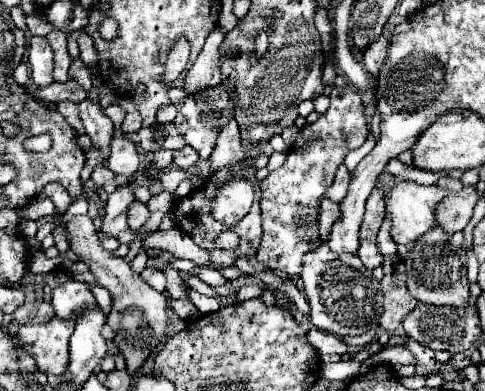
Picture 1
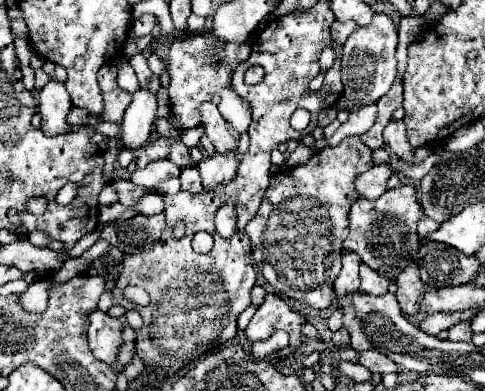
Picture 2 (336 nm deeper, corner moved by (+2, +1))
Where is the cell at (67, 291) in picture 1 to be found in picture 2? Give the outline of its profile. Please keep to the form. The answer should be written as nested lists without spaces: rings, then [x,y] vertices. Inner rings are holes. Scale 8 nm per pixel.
[[[93,309],[89,315],[89,347],[93,355],[107,365],[113,363],[117,357],[117,349],[123,343],[121,331],[123,325],[117,317],[111,317],[101,309]]]

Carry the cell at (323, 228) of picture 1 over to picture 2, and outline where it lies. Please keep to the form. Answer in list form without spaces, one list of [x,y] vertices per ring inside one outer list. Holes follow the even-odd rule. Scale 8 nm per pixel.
[[[411,185],[389,189],[379,199],[359,197],[359,201],[351,205],[349,235],[343,241],[343,249],[359,253],[365,265],[375,269],[377,273],[385,273],[389,281],[395,281],[399,269],[403,269],[409,259],[417,259],[419,249],[417,219],[421,215],[423,211],[417,203],[417,191]]]

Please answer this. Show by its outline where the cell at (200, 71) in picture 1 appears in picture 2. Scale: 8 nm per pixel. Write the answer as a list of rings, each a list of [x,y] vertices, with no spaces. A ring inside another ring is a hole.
[[[207,101],[201,107],[201,127],[205,129],[205,133],[209,135],[211,143],[215,145],[217,151],[231,151],[237,149],[237,139],[239,133],[223,119],[223,115],[219,113],[217,105]]]

